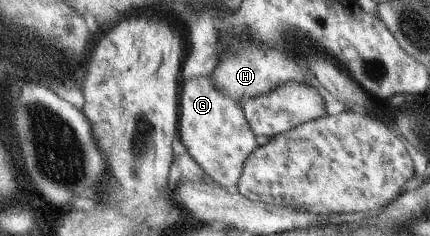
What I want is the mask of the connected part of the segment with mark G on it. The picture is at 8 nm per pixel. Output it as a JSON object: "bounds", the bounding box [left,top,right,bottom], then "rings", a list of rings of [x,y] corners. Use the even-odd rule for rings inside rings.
{"bounds":[178,76,261,190],"rings":[[[210,76],[184,79],[181,82],[181,113],[178,133],[189,154],[202,167],[210,181],[227,190],[236,190],[241,180],[243,165],[250,158],[261,140],[250,130],[241,103],[223,94],[211,82]]]}

